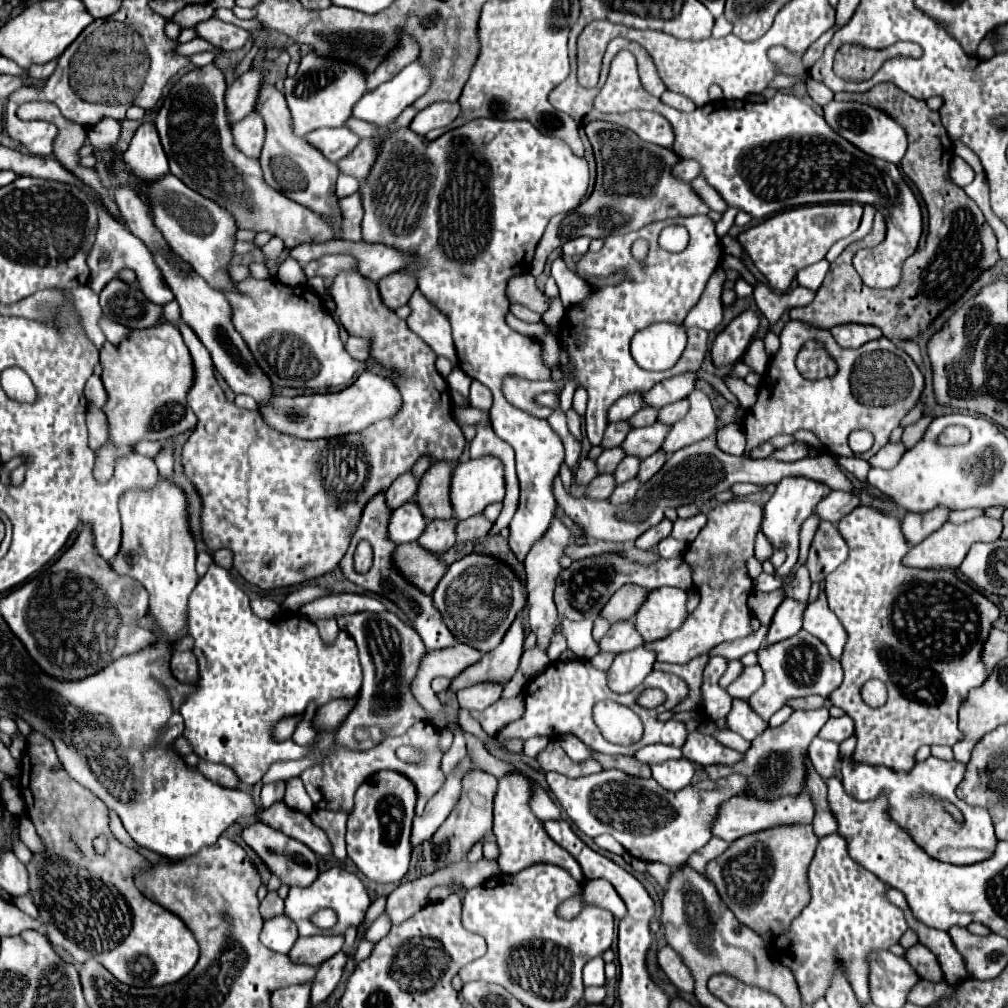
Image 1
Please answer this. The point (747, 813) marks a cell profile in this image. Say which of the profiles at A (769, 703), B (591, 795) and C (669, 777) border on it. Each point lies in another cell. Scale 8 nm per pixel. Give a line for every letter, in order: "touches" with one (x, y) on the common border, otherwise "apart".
A: apart
B: touches (716, 812)
C: apart

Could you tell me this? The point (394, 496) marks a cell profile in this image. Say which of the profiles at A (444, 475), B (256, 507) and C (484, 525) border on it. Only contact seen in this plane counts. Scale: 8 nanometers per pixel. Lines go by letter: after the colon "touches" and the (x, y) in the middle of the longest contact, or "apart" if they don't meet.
A: touches (417, 488)
B: touches (397, 477)
C: apart

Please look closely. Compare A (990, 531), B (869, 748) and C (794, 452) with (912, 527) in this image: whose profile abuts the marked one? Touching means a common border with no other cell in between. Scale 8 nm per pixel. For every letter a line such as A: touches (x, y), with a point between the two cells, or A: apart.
A: touches (930, 534)
B: touches (904, 534)
C: apart

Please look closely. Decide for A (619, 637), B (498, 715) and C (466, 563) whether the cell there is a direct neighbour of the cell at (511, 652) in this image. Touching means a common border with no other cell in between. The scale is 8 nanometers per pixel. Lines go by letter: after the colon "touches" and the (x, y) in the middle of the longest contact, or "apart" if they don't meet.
A: apart
B: apart
C: touches (506, 632)

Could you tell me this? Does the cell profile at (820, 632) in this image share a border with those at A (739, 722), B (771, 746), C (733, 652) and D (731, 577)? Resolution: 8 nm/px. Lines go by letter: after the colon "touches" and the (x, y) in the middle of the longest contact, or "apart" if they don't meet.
A: apart
B: apart
C: apart
D: apart

